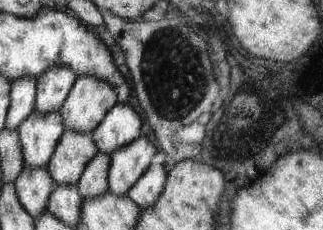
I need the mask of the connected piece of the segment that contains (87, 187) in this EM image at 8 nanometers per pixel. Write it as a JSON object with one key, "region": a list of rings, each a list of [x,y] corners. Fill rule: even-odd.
{"region":[[[98,151],[85,167],[77,182],[82,200],[101,196],[108,191],[110,155]]]}

